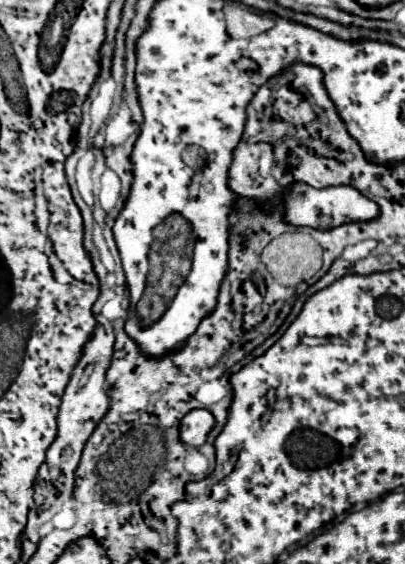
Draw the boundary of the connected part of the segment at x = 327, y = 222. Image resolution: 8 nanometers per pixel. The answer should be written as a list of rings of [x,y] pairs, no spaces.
[[[291,185],[285,199],[287,223],[313,227],[313,229],[333,229],[345,223],[365,223],[381,215],[379,205],[367,199],[361,191],[351,185],[335,185],[325,189],[313,189],[309,185]]]

